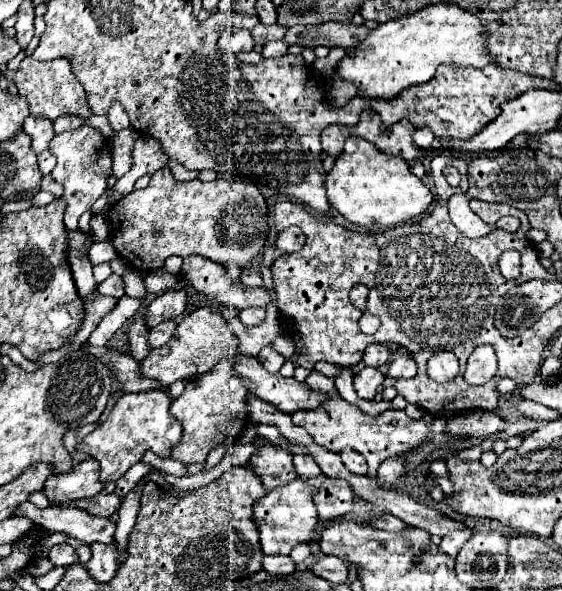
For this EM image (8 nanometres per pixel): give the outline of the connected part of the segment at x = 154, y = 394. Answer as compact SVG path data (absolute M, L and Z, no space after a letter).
M151 389L143 393L125 393L117 399L105 423L91 431L79 445L77 451L89 453L101 465L101 481L117 481L141 455L151 449L161 457L169 457L171 447L181 439L181 423L169 413L171 397L165 389Z

